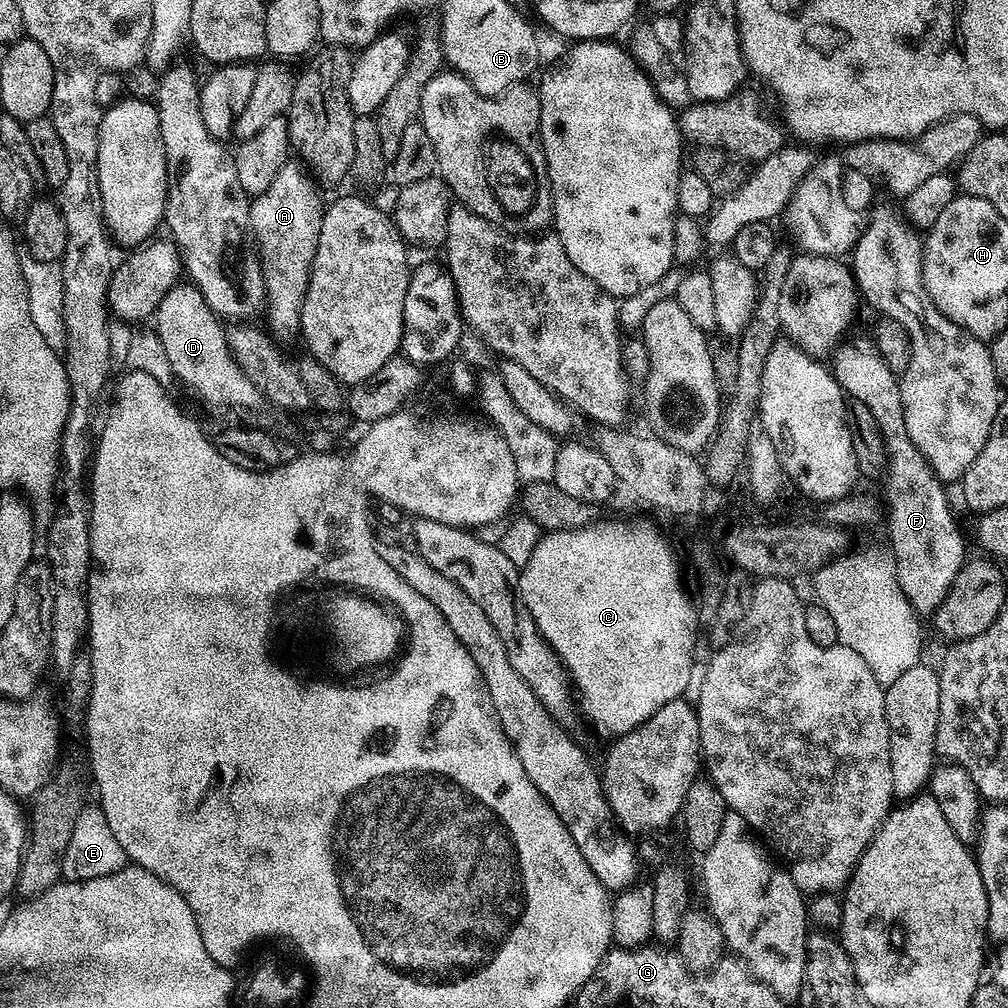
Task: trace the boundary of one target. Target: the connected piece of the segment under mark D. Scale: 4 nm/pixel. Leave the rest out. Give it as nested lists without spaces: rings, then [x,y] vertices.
[[[180,282],[166,294],[156,309],[155,320],[158,328],[155,334],[163,346],[163,352],[172,366],[175,379],[194,390],[201,398],[201,402],[212,412],[218,414],[254,414],[265,405],[263,393],[257,385],[250,381],[242,370],[229,346],[227,329],[216,312],[210,310],[203,294],[190,282]]]

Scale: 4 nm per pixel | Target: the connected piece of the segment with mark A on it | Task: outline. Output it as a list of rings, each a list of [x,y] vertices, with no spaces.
[[[292,158],[278,170],[278,178],[270,182],[270,190],[255,197],[250,204],[251,235],[260,243],[258,256],[264,269],[266,316],[276,324],[296,326],[300,323],[300,307],[304,305],[326,207],[316,193],[315,183],[309,169],[299,159]]]

